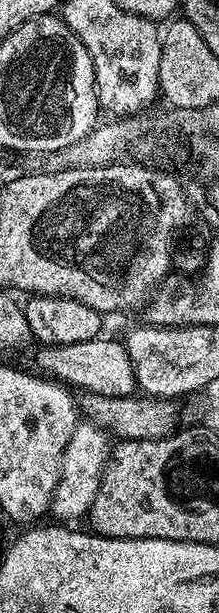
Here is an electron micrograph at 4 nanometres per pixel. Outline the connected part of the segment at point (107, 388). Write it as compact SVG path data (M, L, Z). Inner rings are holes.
M100 337L98 339L90 339L89 341L77 341L77 345L61 345L60 347L40 346L39 352L35 355L34 370L40 376L50 377L52 380L58 381L68 388L83 387L84 392L92 395L100 395L101 397L131 397L136 394L137 384L135 382L135 374L133 373L133 361L129 361L129 353L126 346L122 342L119 343L115 339L107 339L108 337Z

